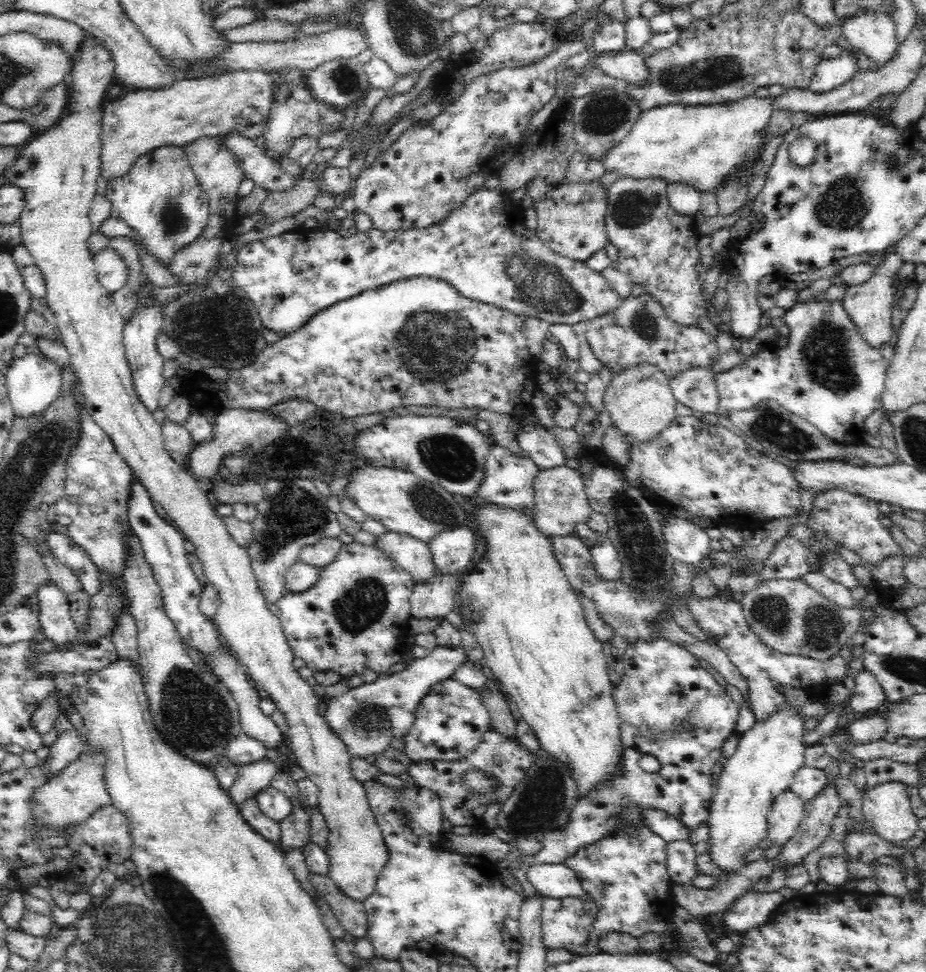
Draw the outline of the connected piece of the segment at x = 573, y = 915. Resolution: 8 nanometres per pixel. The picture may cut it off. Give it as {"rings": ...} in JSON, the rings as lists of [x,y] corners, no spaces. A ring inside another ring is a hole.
{"rings":[[[640,829],[632,836],[606,837],[598,842],[579,848],[574,854],[562,860],[564,865],[572,869],[580,878],[584,892],[588,894],[599,907],[596,917],[590,916],[583,909],[582,899],[577,895],[570,895],[566,898],[550,898],[540,896],[540,922],[541,936],[549,950],[566,950],[575,955],[590,956],[591,954],[602,953],[602,938],[612,932],[628,934],[634,939],[643,935],[662,935],[666,924],[671,922],[677,902],[673,900],[672,879],[667,871],[667,850],[670,842],[666,842],[650,829]],[[600,885],[605,885],[605,893]]]}

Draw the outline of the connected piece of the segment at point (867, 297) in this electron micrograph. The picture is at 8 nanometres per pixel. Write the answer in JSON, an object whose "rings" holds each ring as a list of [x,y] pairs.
{"rings":[[[895,252],[886,255],[877,272],[874,272],[864,284],[849,287],[840,300],[842,309],[846,311],[846,317],[856,329],[856,334],[870,349],[884,349],[892,338],[892,304],[896,285],[892,278],[898,274],[903,264]]]}

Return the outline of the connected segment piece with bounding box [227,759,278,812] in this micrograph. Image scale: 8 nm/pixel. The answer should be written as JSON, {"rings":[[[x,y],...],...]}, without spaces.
{"rings":[[[265,759],[262,762],[253,765],[241,766],[237,769],[237,776],[232,786],[227,790],[228,797],[236,811],[242,808],[242,805],[258,794],[263,788],[266,788],[278,773],[276,763]]]}

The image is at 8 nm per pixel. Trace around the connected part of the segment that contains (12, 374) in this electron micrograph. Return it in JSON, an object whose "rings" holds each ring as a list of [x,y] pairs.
{"rings":[[[27,354],[25,357],[14,358],[13,363],[5,371],[5,381],[14,418],[23,421],[44,413],[59,398],[61,391],[60,369],[38,355]]]}

